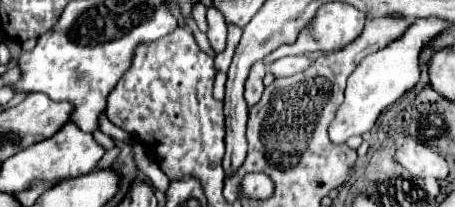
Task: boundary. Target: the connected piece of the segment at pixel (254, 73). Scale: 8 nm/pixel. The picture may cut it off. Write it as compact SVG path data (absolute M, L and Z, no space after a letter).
M257 61L257 63L251 67L251 73L249 73L247 83L245 83L245 101L247 101L249 107L253 107L253 105L259 101L259 97L261 97L261 93L263 93L263 89L265 89L265 85L263 85L263 75L265 75L265 71L267 71L267 67L265 67L261 61Z

